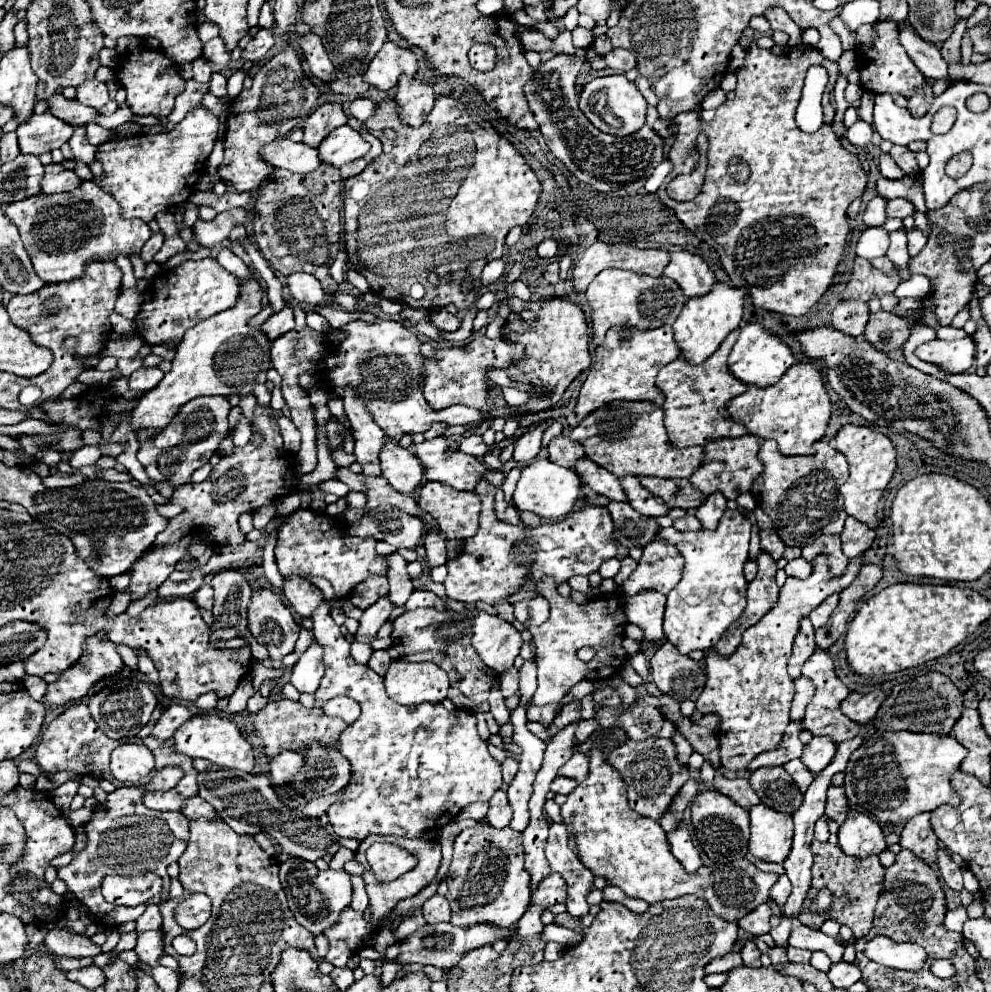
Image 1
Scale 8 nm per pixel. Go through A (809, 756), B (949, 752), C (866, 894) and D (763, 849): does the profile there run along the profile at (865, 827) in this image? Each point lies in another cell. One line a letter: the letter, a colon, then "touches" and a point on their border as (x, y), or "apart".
A: apart
B: touches (868, 814)
C: touches (853, 855)
D: apart

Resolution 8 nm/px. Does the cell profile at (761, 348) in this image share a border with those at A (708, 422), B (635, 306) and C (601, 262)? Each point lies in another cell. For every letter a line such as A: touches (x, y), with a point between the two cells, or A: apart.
A: touches (727, 361)
B: apart
C: apart

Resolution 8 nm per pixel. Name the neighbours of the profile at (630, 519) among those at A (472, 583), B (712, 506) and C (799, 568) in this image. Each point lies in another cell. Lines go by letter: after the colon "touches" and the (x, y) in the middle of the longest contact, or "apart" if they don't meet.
A: touches (612, 523)
B: apart
C: apart

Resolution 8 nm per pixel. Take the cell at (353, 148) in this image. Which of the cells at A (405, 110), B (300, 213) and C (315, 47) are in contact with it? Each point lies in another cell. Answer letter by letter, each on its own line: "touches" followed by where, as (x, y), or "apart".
A: apart
B: touches (330, 164)
C: apart

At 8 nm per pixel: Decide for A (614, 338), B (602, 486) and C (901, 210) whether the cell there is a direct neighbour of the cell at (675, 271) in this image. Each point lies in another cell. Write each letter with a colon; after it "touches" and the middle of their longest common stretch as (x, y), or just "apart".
A: apart
B: apart
C: apart

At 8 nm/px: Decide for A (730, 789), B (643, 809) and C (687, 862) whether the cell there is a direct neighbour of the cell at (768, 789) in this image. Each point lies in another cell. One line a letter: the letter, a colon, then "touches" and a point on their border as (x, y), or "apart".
A: touches (754, 790)
B: apart
C: apart

